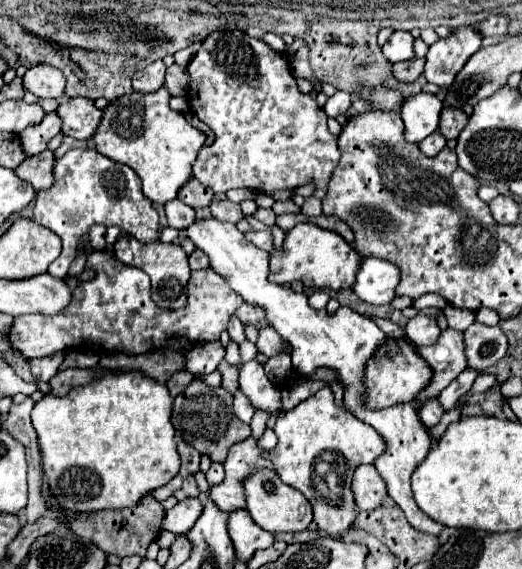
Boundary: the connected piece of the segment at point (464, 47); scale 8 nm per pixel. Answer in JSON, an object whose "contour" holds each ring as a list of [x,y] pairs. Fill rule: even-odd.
{"contour":[[[459,26],[449,32],[447,38],[439,38],[429,46],[425,78],[447,90],[455,80],[455,74],[465,66],[465,62],[483,46],[483,36],[475,32],[475,26]]]}

